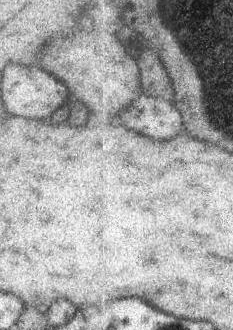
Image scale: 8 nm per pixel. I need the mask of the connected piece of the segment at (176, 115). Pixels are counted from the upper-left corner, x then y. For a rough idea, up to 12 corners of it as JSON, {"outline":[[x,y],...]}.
{"outline":[[140,98],[126,126],[152,138],[184,134],[184,118],[164,98]]}

